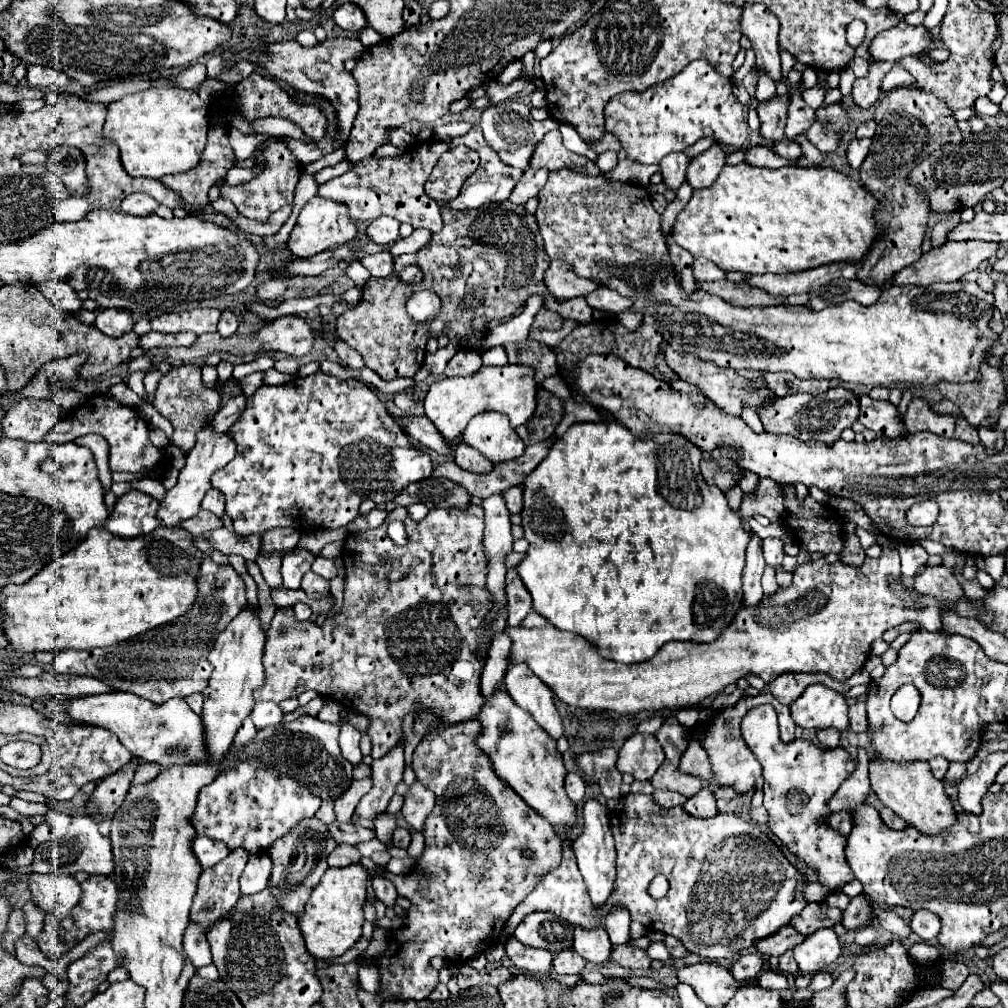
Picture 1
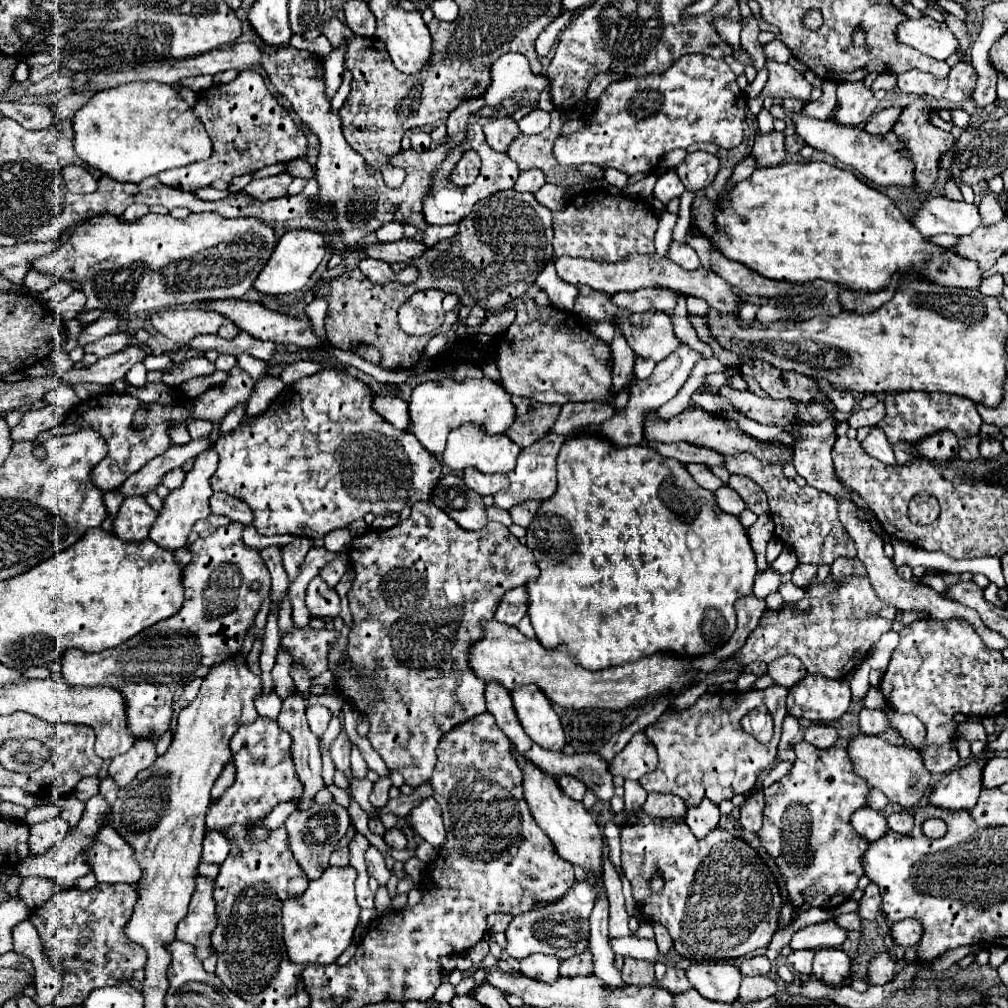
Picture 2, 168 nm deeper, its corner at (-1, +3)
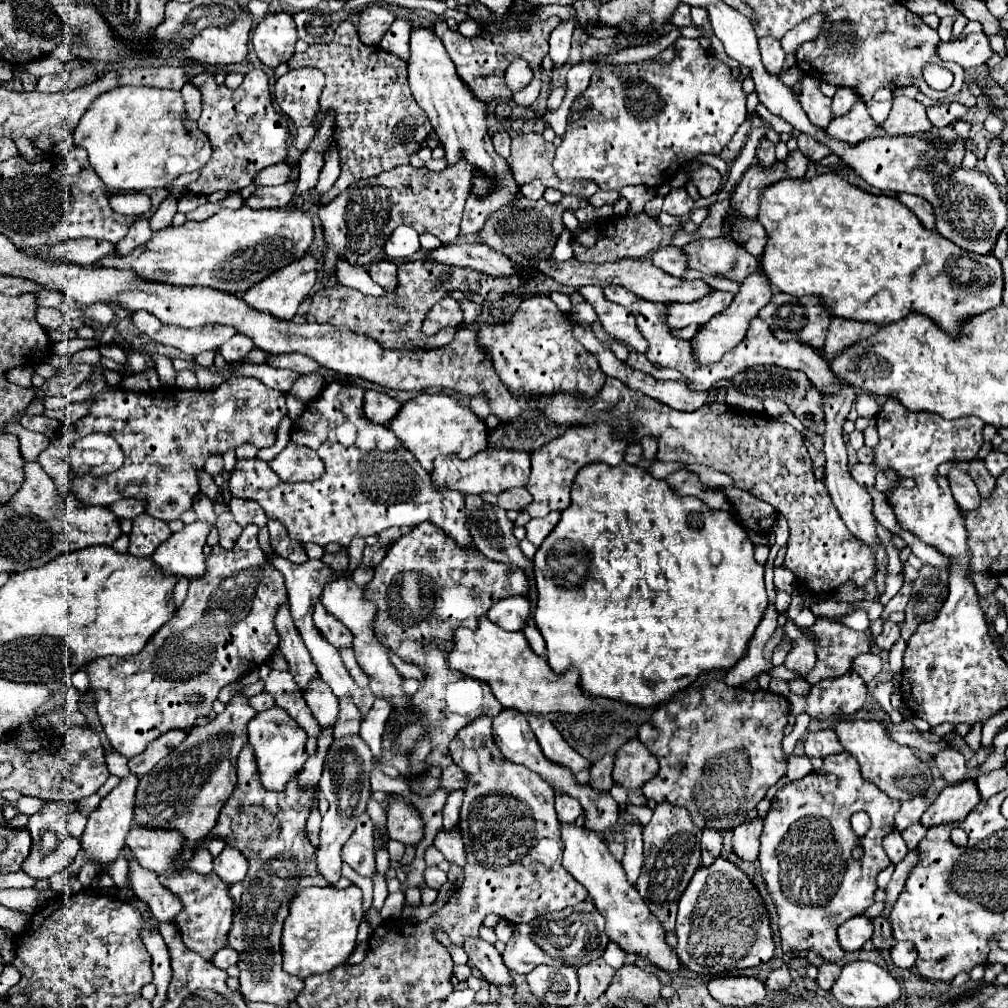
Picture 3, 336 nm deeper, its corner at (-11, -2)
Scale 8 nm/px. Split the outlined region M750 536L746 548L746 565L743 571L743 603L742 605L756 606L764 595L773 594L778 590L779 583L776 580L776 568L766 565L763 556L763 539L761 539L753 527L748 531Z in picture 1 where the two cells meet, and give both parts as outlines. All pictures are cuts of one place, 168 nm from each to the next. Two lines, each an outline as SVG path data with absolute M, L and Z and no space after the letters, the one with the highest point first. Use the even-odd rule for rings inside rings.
M753 527L748 531L748 535L750 539L746 548L746 565L742 577L744 593L742 605L756 606L764 596L762 575L766 560L763 556L763 539Z
M765 565L762 575L762 587L764 595L773 594L774 591L778 590L779 583L776 580L776 568Z

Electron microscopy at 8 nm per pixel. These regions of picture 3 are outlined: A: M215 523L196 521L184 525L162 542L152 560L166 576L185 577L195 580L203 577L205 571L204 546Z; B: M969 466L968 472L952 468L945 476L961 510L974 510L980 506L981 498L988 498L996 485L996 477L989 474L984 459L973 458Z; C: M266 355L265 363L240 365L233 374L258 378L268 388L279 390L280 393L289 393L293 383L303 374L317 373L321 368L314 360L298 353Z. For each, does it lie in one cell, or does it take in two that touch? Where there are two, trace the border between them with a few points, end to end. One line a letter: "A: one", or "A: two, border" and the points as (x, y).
A: one
B: two, border (968, 472), (967, 474), (975, 484), (981, 497)
C: two, border (264, 363), (274, 367), (293, 369), (302, 374)

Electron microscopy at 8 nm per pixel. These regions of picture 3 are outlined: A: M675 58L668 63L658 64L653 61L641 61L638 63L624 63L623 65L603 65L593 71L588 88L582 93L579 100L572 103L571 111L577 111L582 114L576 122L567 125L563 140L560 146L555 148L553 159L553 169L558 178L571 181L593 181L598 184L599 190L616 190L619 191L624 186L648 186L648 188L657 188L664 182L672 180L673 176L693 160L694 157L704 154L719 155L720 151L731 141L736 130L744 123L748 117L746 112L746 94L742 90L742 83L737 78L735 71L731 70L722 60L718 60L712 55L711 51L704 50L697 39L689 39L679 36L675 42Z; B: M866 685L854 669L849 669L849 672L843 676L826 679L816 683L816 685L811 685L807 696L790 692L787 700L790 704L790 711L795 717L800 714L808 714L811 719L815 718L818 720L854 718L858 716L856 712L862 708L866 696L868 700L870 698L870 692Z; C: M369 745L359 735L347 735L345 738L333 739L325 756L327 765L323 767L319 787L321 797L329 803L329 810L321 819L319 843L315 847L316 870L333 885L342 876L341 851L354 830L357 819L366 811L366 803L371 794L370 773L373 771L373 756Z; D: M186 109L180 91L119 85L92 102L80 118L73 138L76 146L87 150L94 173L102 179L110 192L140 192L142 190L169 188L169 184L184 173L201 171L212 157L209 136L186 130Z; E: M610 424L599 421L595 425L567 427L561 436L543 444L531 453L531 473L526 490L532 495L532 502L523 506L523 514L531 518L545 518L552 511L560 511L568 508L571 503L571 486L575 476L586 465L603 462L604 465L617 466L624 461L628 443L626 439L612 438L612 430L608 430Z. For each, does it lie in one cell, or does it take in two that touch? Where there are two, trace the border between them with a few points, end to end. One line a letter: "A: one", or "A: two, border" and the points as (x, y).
A: one
B: one
C: one
D: one
E: one

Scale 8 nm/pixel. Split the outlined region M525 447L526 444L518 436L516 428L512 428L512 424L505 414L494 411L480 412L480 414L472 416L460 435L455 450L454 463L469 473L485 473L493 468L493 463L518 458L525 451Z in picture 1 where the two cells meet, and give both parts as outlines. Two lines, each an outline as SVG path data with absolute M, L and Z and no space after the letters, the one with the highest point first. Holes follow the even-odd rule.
M494 411L472 416L459 439L476 448L492 463L516 459L526 447L509 418Z
M461 439L457 441L454 459L454 463L457 463L462 470L467 470L469 473L485 473L493 468L491 461L487 460L476 448L465 444L465 441Z

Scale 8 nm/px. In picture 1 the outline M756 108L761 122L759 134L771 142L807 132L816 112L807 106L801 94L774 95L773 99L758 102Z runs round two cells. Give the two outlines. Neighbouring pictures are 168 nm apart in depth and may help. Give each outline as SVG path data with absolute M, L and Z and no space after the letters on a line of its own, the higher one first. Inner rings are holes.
M774 95L773 99L758 102L757 114L759 115L760 128L759 134L763 138L776 142L785 137L784 128L789 113L789 103L791 95L784 96Z
M801 94L791 95L789 113L784 128L785 137L793 139L798 134L807 132L810 124L814 122L815 112L814 108L807 106Z

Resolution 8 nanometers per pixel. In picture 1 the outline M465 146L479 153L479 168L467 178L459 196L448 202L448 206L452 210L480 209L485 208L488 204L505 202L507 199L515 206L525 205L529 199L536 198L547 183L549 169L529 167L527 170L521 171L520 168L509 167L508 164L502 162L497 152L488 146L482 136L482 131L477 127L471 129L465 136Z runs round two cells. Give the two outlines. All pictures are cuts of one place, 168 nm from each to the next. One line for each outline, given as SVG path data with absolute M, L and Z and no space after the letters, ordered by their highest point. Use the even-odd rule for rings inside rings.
M477 127L471 129L469 134L465 136L465 146L479 153L479 168L467 178L459 196L448 202L449 208L452 210L480 209L485 208L488 204L505 202L513 189L517 187L517 182L523 176L523 171L520 168L509 167L508 164L504 164L497 152L488 146L484 136L482 136L482 131Z
M527 168L523 171L523 176L508 199L515 206L525 205L529 199L538 196L540 190L547 183L549 174L550 171L547 168Z

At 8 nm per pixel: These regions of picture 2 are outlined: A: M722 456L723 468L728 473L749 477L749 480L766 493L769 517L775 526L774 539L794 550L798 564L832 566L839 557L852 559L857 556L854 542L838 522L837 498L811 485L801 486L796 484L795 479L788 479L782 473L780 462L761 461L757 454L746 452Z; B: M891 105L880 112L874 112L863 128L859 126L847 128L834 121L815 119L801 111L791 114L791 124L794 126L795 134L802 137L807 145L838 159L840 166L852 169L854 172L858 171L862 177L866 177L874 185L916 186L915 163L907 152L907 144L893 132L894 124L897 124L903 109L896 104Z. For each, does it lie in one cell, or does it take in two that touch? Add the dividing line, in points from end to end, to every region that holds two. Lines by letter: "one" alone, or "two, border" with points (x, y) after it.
A: one
B: two, border (863, 128), (874, 134), (892, 131)

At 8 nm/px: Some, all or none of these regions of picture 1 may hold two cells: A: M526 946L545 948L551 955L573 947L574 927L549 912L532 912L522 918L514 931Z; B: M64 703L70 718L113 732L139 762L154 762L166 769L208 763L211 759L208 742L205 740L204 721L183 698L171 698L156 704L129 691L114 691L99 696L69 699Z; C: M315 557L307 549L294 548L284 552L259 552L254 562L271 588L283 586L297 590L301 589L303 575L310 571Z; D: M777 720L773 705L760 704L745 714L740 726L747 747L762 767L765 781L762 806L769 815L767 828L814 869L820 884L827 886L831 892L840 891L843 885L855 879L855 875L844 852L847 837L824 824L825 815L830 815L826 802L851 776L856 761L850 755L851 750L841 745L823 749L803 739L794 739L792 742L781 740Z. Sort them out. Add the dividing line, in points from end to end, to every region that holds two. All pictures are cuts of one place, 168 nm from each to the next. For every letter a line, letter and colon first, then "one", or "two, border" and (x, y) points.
A: one
B: one
C: two, border (288, 551), (282, 558), (279, 569), (281, 585)
D: one

